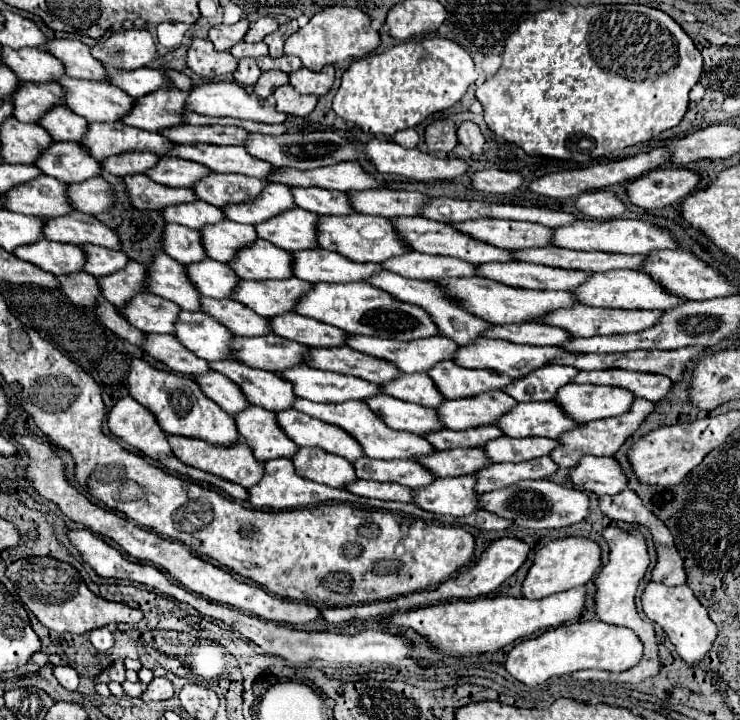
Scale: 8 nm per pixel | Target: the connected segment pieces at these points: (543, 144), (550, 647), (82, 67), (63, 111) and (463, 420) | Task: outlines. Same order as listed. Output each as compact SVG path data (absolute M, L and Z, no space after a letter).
M569 5L561 11L551 11L551 9L539 11L533 17L519 23L517 31L509 35L501 57L503 57L503 65L499 67L499 71L489 81L485 81L483 85L477 87L477 99L483 105L487 127L497 137L519 145L529 155L571 159L575 163L585 163L589 159L597 159L601 155L605 155L605 153L637 145L641 141L657 137L665 129L675 127L687 113L689 91L699 81L701 69L703 69L703 57L701 57L699 49L695 47L695 43L691 41L691 37L667 13L653 9L653 7L645 7L645 5L589 5L589 7L581 7L581 5L571 7Z
M577 621L567 623L555 629L541 633L539 637L519 641L505 657L505 669L527 687L535 687L549 677L575 673L581 669L603 669L611 673L621 673L635 663L639 663L643 655L643 643L631 629L623 629L617 625L609 625L603 621Z
M51 39L45 47L55 55L63 65L69 77L109 83L109 73L95 57L91 57L89 47L75 39Z
M65 105L53 107L47 115L43 115L39 125L45 127L55 141L71 141L71 143L81 143L89 127L89 123L83 117L75 115Z
M487 391L487 395L475 395L475 399L451 399L443 403L437 413L447 429L473 429L483 425L495 425L517 401L505 391Z

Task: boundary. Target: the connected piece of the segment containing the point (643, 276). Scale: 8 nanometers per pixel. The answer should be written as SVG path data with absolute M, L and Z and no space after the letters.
M621 269L621 271L605 271L605 273L593 273L593 277L577 287L573 293L577 299L591 307L613 307L613 309L661 309L667 311L671 307L679 307L687 303L687 299L679 299L677 295L671 295L669 291L661 291L655 281L651 281L651 275L635 269Z

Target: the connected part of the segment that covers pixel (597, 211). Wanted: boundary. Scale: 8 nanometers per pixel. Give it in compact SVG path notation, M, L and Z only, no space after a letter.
M605 189L583 193L575 201L575 207L593 219L615 219L627 209L625 203L613 191L605 191Z

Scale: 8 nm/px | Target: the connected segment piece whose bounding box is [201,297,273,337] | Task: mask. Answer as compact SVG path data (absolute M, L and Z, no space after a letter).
M201 299L203 313L213 315L219 319L225 327L229 327L235 335L271 335L271 321L269 317L261 317L249 307L243 307L243 303L237 303L233 299Z

